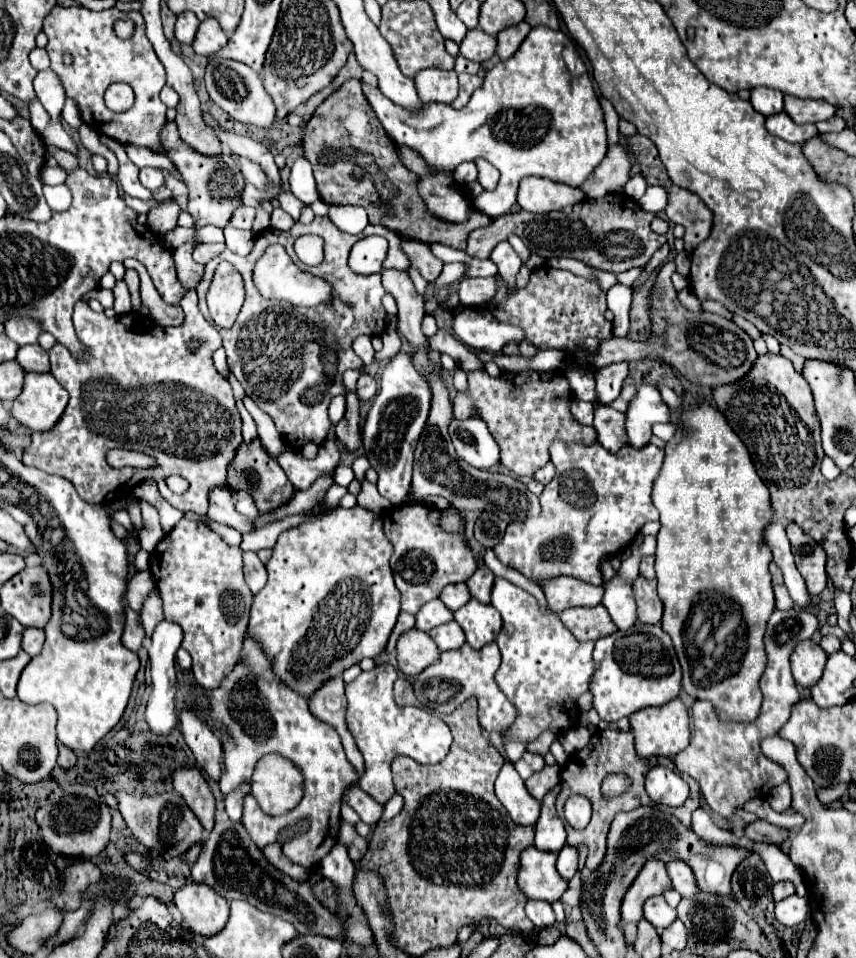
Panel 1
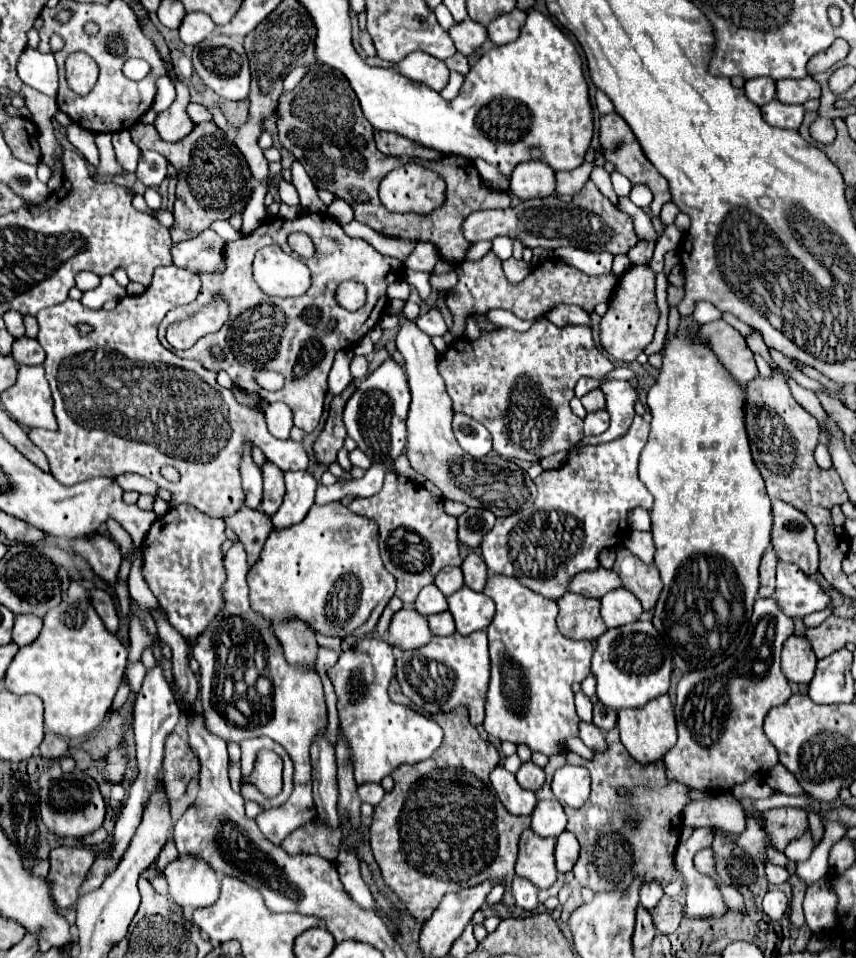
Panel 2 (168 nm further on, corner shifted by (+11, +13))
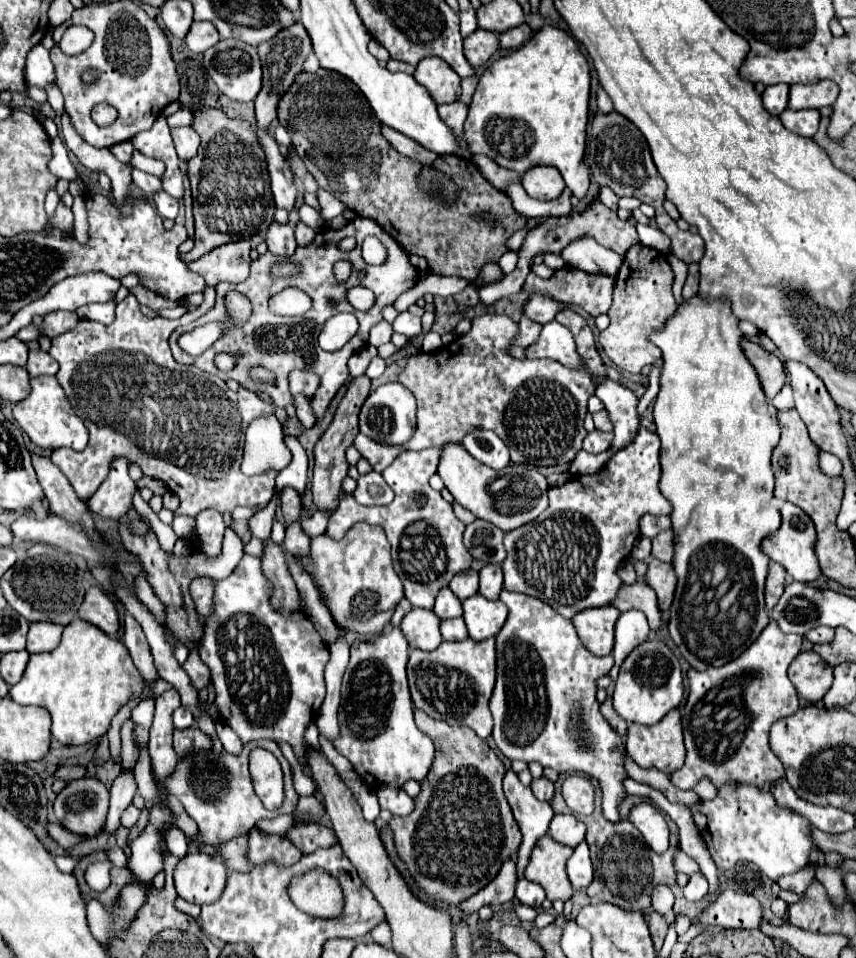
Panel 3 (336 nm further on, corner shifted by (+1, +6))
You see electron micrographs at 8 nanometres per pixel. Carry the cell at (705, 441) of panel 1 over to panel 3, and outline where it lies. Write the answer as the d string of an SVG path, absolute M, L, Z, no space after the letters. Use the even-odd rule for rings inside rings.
M695 295L695 297L691 297L691 299L687 299L687 301L683 301L679 305L675 315L665 321L663 329L657 329L657 331L653 331L649 335L649 341L653 345L657 345L661 349L661 353L663 353L663 367L661 367L661 377L659 377L659 395L657 395L655 405L653 405L653 415L655 415L657 435L661 437L661 469L663 469L661 491L673 505L673 513L671 513L673 531L675 531L673 567L675 567L675 573L677 573L677 579L679 579L675 599L673 599L673 605L671 605L669 633L671 633L671 639L675 641L675 645L679 647L679 651L683 653L683 657L689 661L689 665L699 669L699 671L703 671L707 667L721 667L723 663L739 657L761 635L761 631L767 627L769 615L765 611L763 585L765 585L765 575L767 575L767 569L769 569L769 559L761 551L761 539L771 535L773 531L777 531L779 525L781 525L779 509L771 503L773 501L773 487L775 487L775 477L773 477L773 469L771 469L771 455L773 455L773 449L779 443L777 409L765 397L759 375L757 375L755 367L749 363L749 359L745 357L745 353L741 349L743 333L737 327L737 323L739 323L739 319L733 315L731 303L727 299L707 301L707 299L701 299L699 295ZM715 569L719 569L719 577L715 577L715 573L713 573ZM717 579L719 579L719 583L717 583Z

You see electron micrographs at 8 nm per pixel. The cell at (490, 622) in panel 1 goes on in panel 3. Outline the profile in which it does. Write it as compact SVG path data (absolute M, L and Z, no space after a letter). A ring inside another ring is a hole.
M477 593L463 601L463 619L467 623L469 637L473 641L483 641L501 631L507 619L507 607L501 601L489 601Z

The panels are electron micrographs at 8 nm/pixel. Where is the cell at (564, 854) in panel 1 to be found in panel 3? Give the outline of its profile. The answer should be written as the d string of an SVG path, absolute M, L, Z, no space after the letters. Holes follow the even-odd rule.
M579 843L573 851L573 855L567 861L567 875L573 885L573 889L587 889L593 881L593 865L589 857L587 843Z

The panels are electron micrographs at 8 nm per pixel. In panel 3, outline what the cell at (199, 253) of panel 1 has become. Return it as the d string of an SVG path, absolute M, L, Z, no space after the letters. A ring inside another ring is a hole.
M243 239L239 243L227 243L223 247L217 247L215 251L203 255L203 259L191 261L191 271L199 273L207 287L217 289L219 283L241 283L249 277L251 267L251 245L249 239Z

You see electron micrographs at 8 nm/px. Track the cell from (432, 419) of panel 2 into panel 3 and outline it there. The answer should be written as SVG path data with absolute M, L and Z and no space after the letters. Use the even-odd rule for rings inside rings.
M447 445L443 447L437 473L461 507L471 511L475 517L493 523L505 533L537 519L539 513L547 509L549 483L539 471L531 467L509 463L503 471L495 471L477 459L471 459L463 445Z

